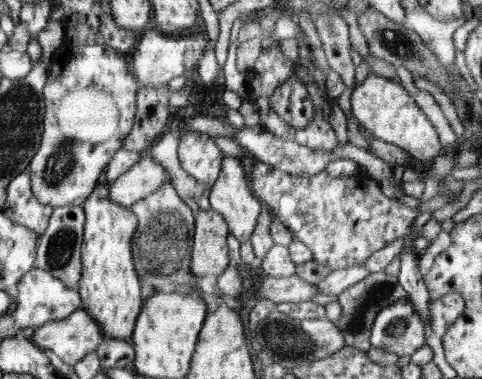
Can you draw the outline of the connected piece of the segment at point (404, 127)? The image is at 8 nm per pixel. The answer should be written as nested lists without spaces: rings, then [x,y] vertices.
[[[369,72],[363,83],[353,89],[351,97],[353,116],[365,127],[366,131],[373,133],[375,138],[382,139],[392,144],[397,149],[403,149],[405,153],[415,161],[420,169],[426,169],[441,154],[441,142],[439,128],[436,122],[427,118],[427,115],[416,105],[414,98],[405,91],[399,81],[390,80],[383,76]]]

